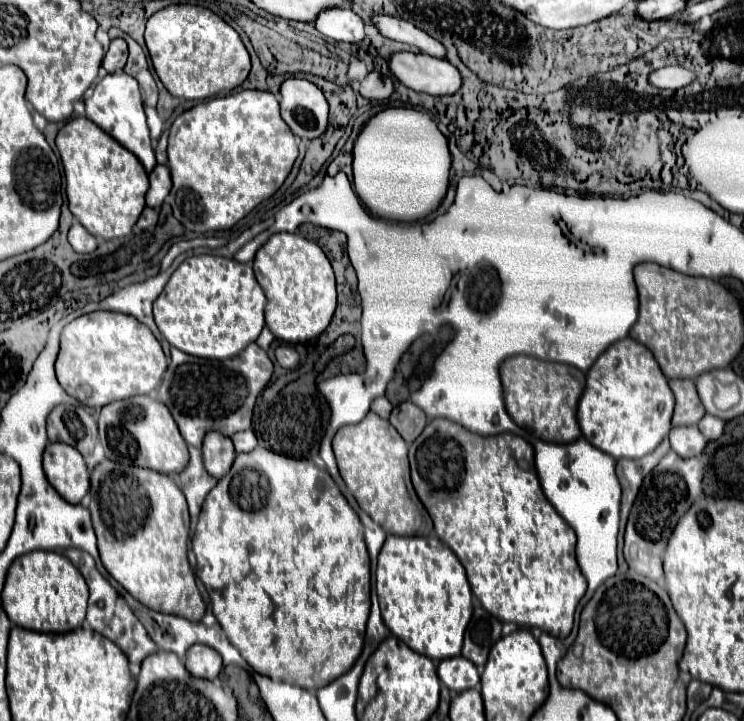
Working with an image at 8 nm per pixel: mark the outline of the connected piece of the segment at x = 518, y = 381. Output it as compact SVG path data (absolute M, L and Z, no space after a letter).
M525 355L509 357L499 367L503 399L509 417L519 427L529 427L543 441L569 443L575 441L581 431L575 419L577 401L585 387L585 373L563 363L549 363Z

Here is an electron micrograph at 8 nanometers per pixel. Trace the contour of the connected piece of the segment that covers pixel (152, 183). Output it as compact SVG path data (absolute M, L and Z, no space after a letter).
M157 165L157 167L149 173L149 191L147 191L147 195L145 195L147 207L159 209L169 191L171 191L169 167L167 167L167 165Z

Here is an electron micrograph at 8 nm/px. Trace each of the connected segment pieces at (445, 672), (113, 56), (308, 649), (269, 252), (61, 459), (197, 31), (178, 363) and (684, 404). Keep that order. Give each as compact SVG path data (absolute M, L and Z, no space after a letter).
M463 657L443 659L437 665L437 675L443 681L443 685L447 685L451 691L457 691L457 693L479 685L479 673L475 665Z
M113 39L109 45L109 51L105 53L103 67L109 73L121 73L127 61L127 43L123 39Z
M257 447L249 453L237 453L235 463L231 471L217 481L217 485L211 489L211 495L207 495L203 503L203 511L199 513L199 523L195 527L195 535L191 539L191 549L197 557L197 577L207 585L211 593L211 609L217 617L219 625L223 627L227 639L239 649L241 657L249 663L249 667L261 675L267 675L275 681L285 681L303 689L321 689L339 675L347 673L355 659L361 653L363 647L363 635L365 635L365 623L369 617L369 555L367 547L363 543L363 529L357 513L349 507L341 491L337 493L337 485L327 475L325 469L313 465L307 459L291 459L283 457L271 451L265 451L265 447Z
M275 233L257 251L253 271L261 289L267 295L265 325L269 331L287 343L301 343L321 335L335 311L335 275L323 249L297 235L297 233Z
M49 443L43 451L43 469L55 491L69 503L79 503L89 491L87 465L71 445Z
M169 5L149 17L145 43L155 73L173 97L209 99L239 87L251 69L249 53L239 33L219 15L197 5Z
M255 343L247 345L241 355L231 359L201 359L171 347L171 361L157 389L157 399L171 411L187 445L201 447L205 433L219 431L231 437L251 427L255 399L267 387L273 375L273 363Z
M669 379L669 387L675 395L673 427L695 425L705 415L705 409L697 397L695 383L691 379Z

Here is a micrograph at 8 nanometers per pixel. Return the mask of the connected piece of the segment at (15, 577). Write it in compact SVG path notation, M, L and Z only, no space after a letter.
M31 551L13 561L3 587L3 609L11 623L41 631L41 633L67 633L75 631L85 621L87 611L87 583L75 565L55 551Z

